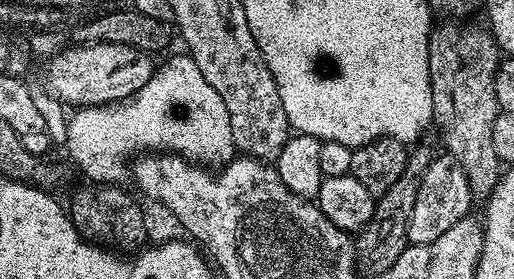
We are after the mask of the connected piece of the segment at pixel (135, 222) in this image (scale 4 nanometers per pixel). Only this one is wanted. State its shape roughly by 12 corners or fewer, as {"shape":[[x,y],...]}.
{"shape":[[123,185],[72,193],[73,225],[119,253],[148,239],[140,200]]}

